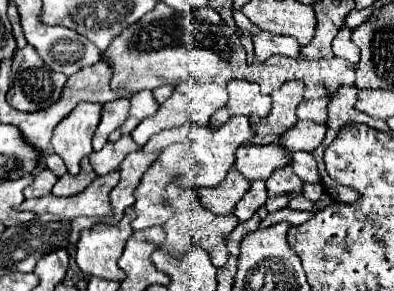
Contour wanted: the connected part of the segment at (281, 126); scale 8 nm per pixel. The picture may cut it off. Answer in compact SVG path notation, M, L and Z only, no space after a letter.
M285 82L279 90L271 94L273 108L271 112L261 118L255 126L255 136L251 144L269 144L279 138L279 134L285 134L291 126L297 122L297 104L303 100L303 82Z

